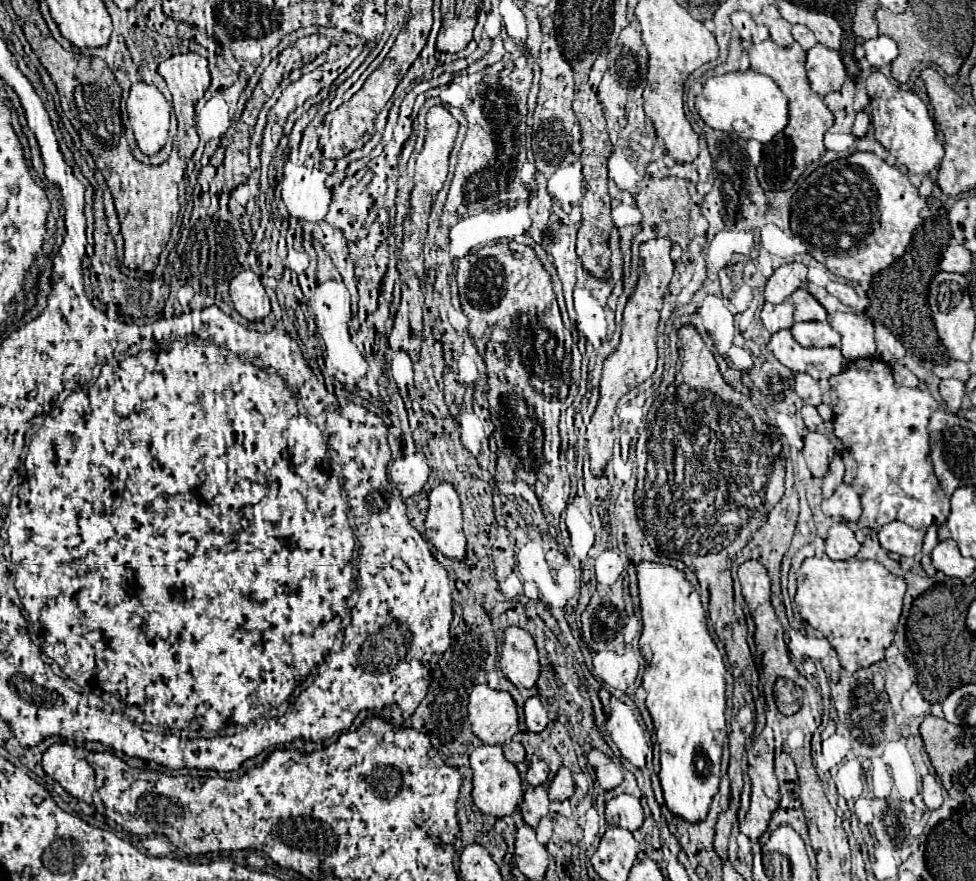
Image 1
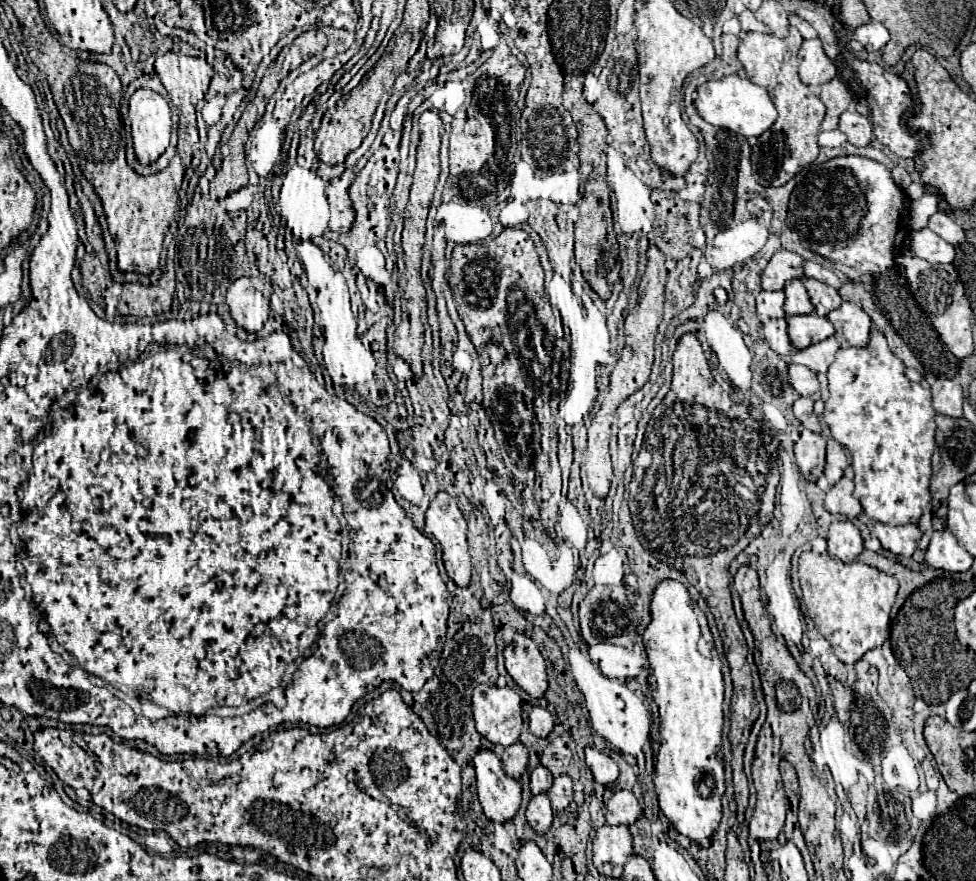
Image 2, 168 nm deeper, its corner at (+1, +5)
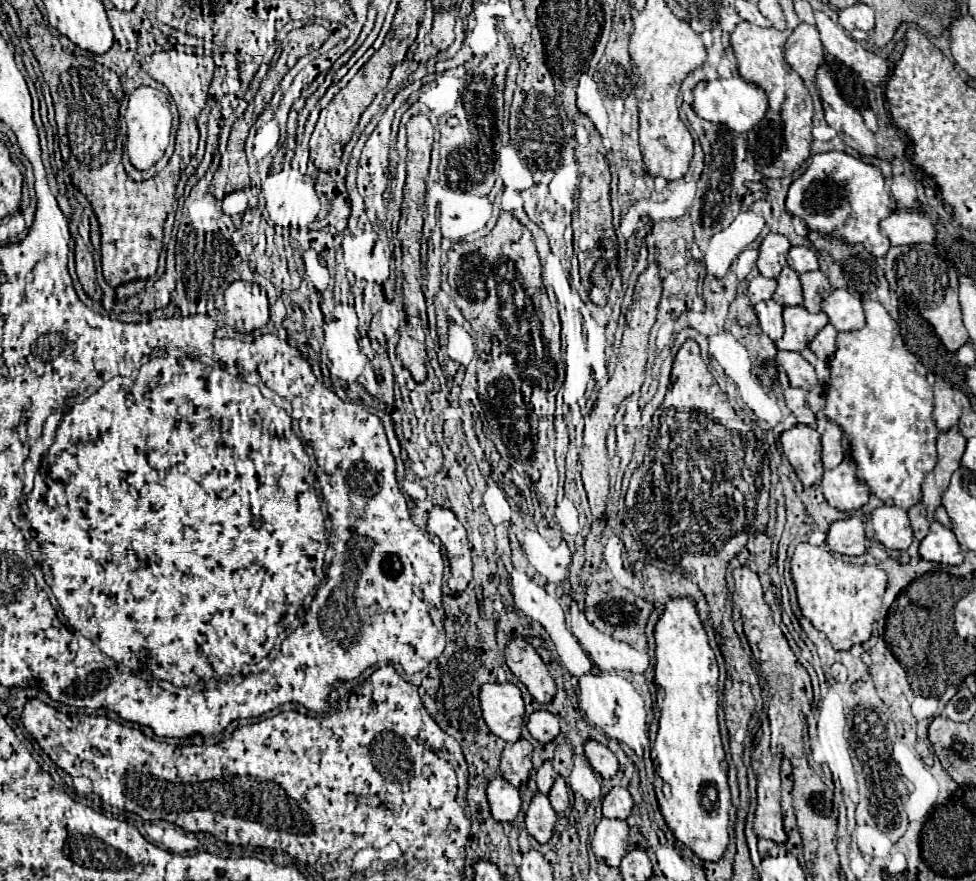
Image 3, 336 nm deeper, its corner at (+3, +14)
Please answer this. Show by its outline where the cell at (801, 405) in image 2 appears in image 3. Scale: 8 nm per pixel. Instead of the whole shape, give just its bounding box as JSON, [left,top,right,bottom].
[784,387,816,425]

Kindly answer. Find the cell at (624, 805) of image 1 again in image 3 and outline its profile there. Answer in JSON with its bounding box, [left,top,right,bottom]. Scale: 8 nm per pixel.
[602,787,632,819]

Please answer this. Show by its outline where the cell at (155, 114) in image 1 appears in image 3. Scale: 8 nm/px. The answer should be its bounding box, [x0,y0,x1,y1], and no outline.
[126,87,172,169]

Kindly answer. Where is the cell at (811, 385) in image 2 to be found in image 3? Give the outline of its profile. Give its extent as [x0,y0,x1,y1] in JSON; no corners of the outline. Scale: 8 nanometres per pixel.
[778,351,818,391]

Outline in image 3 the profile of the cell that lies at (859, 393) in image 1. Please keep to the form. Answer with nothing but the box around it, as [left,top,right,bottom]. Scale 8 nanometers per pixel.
[824,301,938,509]

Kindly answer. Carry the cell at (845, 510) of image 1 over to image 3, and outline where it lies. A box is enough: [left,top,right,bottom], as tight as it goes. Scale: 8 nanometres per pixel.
[820,457,870,511]

